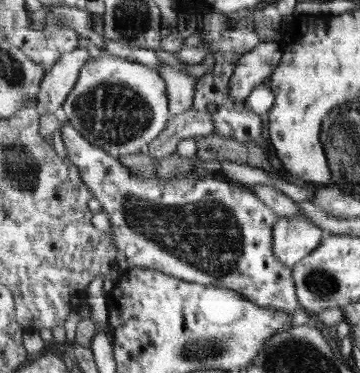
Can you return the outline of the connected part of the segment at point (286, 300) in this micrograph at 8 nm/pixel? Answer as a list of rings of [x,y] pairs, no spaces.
[[[69,119],[62,122],[62,140],[67,158],[81,172],[85,186],[101,203],[102,211],[109,216],[113,227],[115,245],[124,256],[129,268],[150,268],[162,270],[164,274],[185,282],[216,286],[237,291],[242,297],[258,306],[270,306],[276,310],[294,312],[301,309],[293,268],[285,265],[274,253],[274,228],[280,219],[278,214],[266,206],[246,185],[232,182],[220,172],[205,176],[184,176],[184,178],[144,178],[124,166],[118,157],[107,154],[102,148],[84,138]]]

